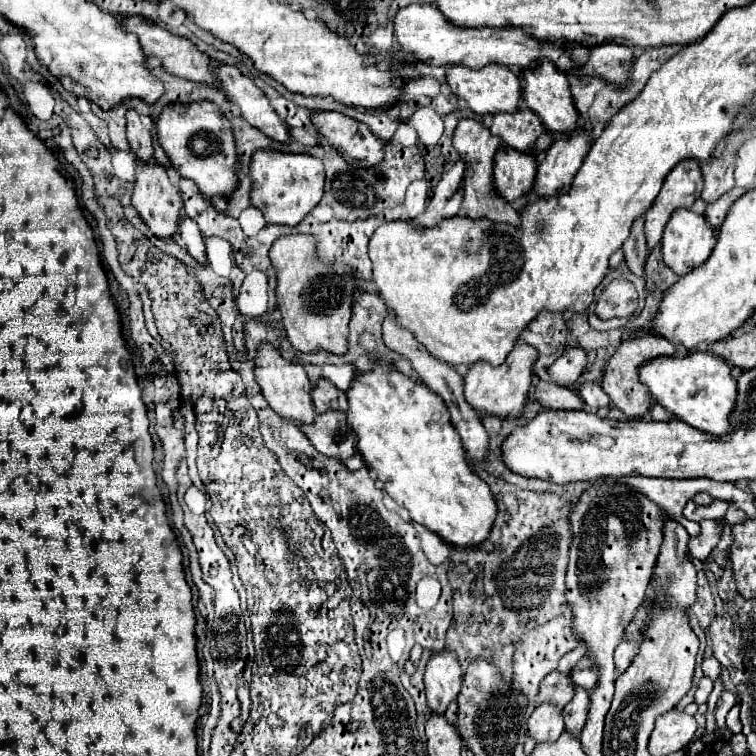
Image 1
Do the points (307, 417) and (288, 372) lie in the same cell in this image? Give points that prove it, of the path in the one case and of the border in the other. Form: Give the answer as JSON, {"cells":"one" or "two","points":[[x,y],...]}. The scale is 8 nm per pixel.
{"cells":"one","points":[[301,408]]}

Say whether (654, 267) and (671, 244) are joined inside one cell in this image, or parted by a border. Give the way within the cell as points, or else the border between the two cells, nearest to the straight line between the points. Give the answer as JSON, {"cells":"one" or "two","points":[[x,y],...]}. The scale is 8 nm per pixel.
{"cells":"two","points":[[660,245],[665,265],[667,265],[667,267],[670,267],[679,276]]}

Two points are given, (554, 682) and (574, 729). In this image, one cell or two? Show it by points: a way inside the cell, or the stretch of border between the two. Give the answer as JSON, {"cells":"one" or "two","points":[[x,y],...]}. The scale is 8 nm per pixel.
{"cells":"two","points":[[563,708],[565,708],[565,705],[567,705],[567,703],[569,703],[569,701],[573,698],[574,692],[576,691],[576,686]]}

